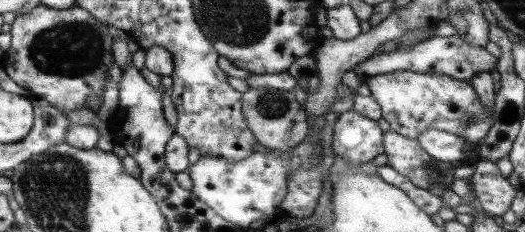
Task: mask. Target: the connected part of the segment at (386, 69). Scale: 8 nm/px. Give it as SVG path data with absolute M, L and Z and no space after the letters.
M434 35L430 39L424 39L412 48L395 49L386 53L374 53L363 63L352 68L351 71L358 76L358 79L365 81L367 78L380 74L387 74L394 71L418 71L424 74L444 74L456 80L469 81L475 72L493 72L497 69L499 58L486 51L485 47L470 46L458 35L438 36Z

